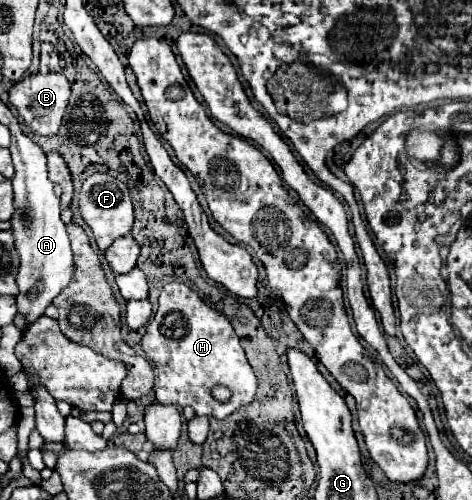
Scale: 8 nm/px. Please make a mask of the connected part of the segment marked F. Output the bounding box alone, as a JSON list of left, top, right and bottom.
[78,172,134,250]

